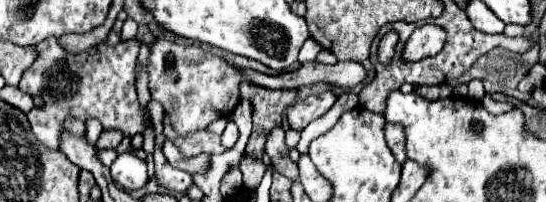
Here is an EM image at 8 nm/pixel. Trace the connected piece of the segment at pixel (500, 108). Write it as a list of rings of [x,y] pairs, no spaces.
[[[490,93],[484,95],[484,107],[490,111],[490,113],[504,113],[510,109],[510,103],[500,103],[500,101],[494,101],[490,97]]]

